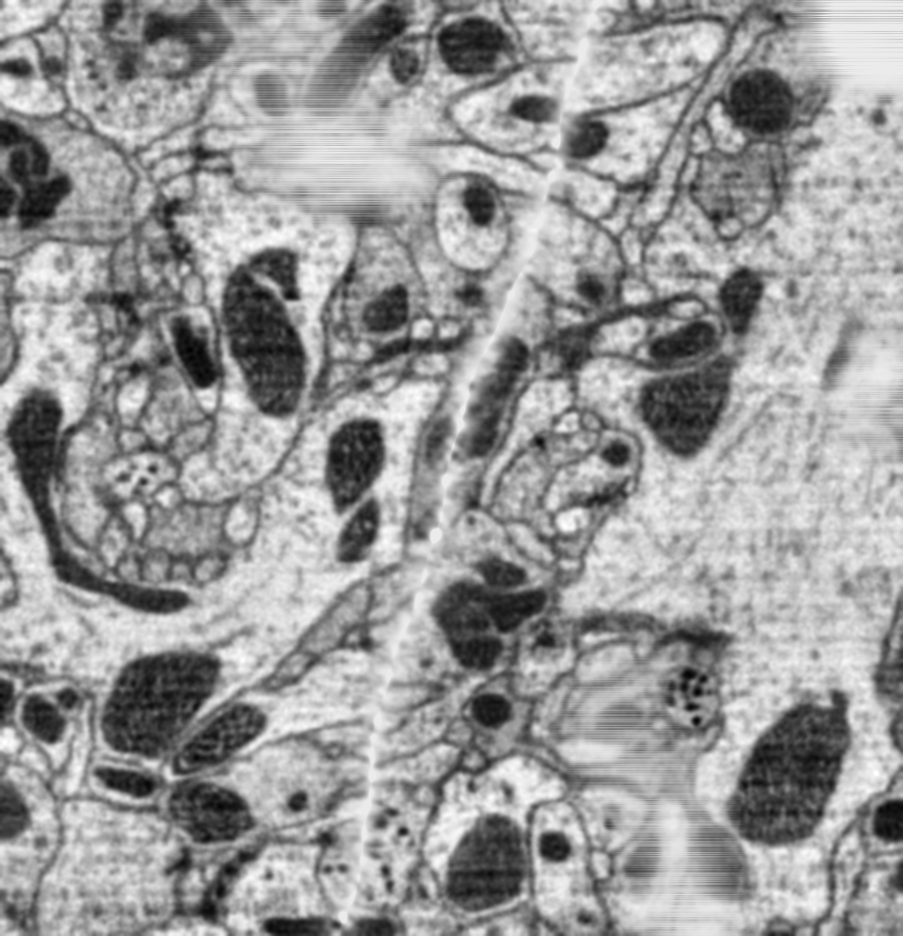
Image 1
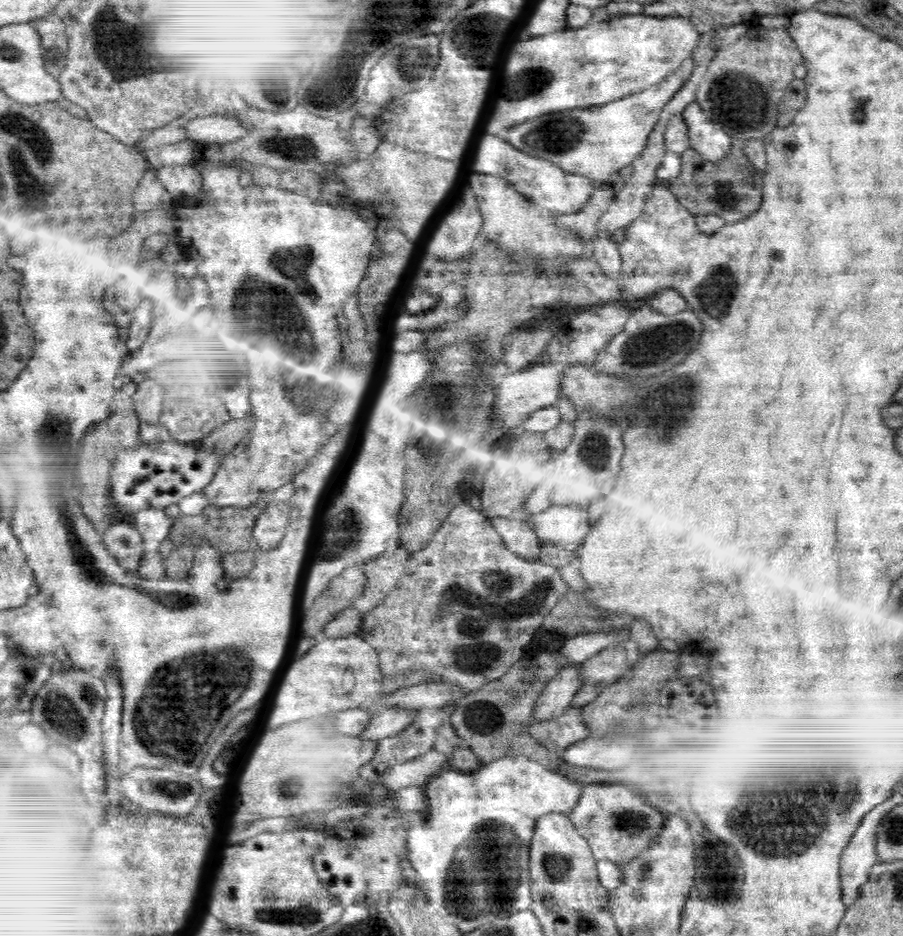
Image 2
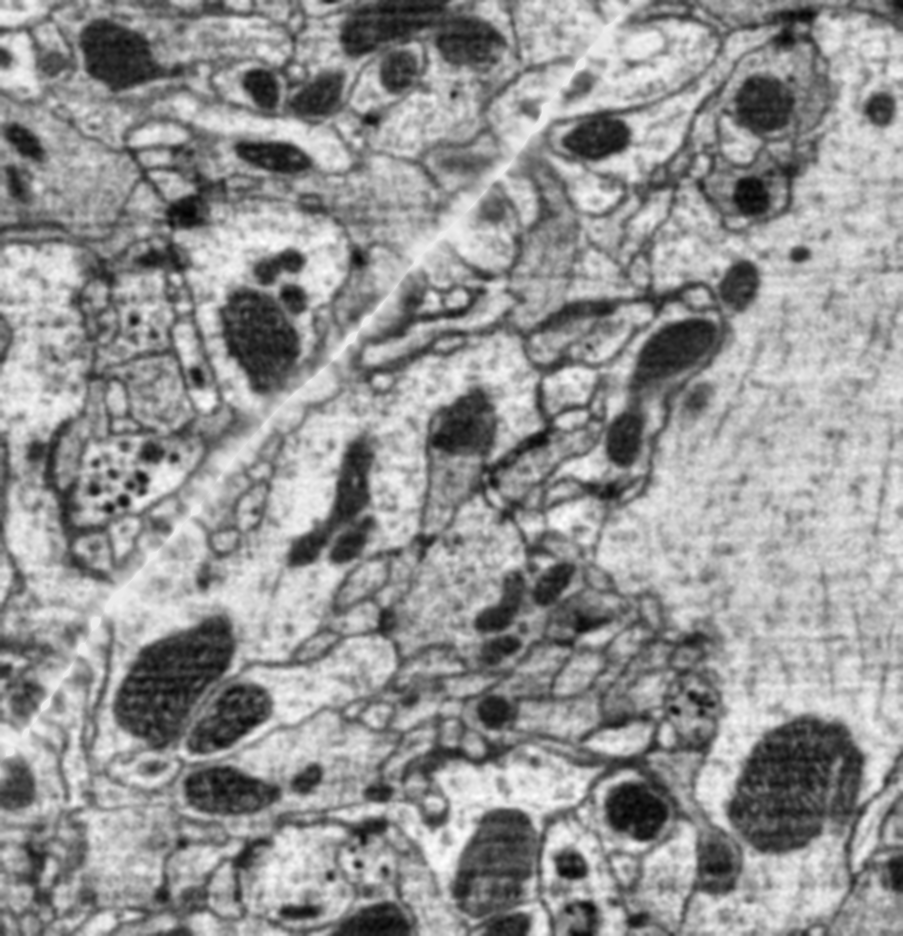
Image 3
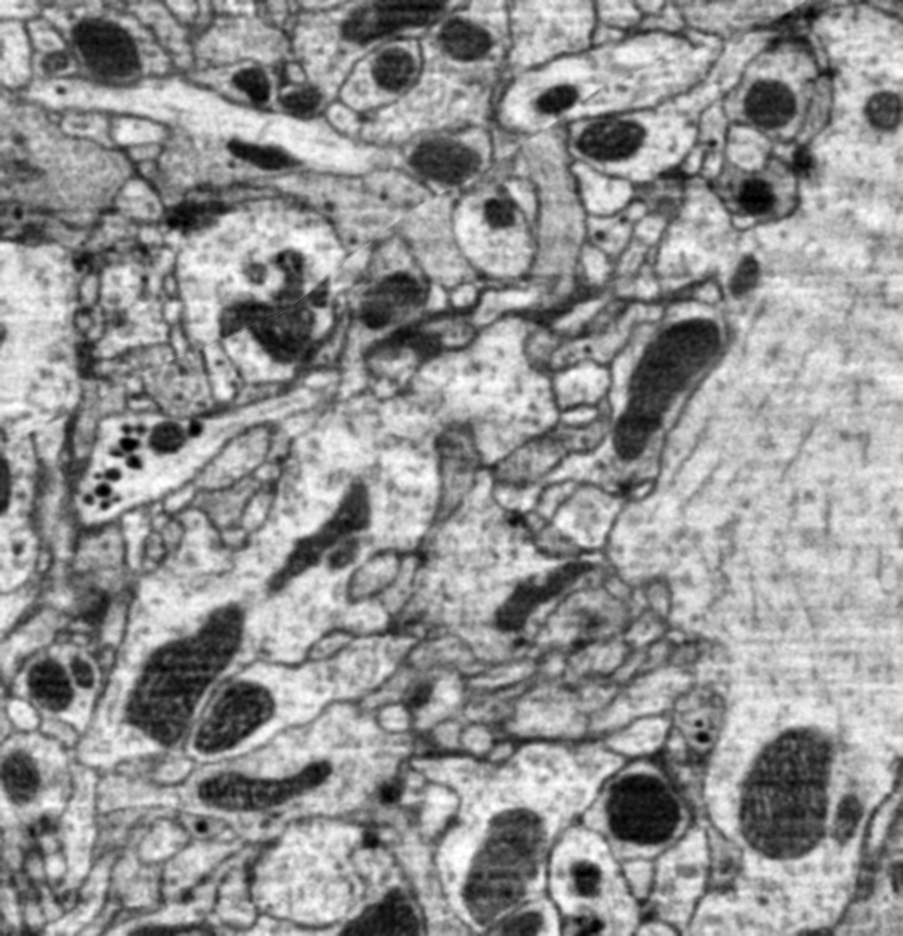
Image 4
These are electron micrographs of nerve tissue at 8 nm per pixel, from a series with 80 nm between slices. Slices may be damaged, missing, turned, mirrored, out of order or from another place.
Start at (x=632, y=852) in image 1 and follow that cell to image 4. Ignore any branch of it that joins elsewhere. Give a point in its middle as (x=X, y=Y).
(x=683, y=873)

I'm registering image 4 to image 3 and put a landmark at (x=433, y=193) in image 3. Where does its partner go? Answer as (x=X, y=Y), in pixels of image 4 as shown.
(x=427, y=192)

